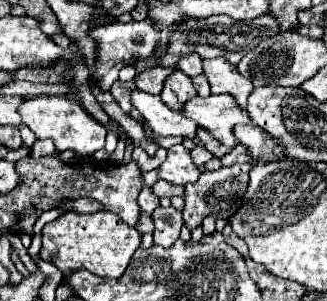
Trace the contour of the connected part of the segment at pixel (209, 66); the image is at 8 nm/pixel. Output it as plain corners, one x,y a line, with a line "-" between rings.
203,59
203,71
209,79
211,93
229,93
237,99
241,109
247,107
247,97
253,91
253,83
247,77
241,77
229,61
219,59

